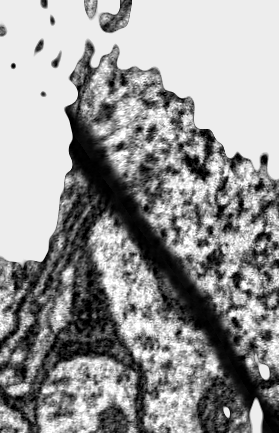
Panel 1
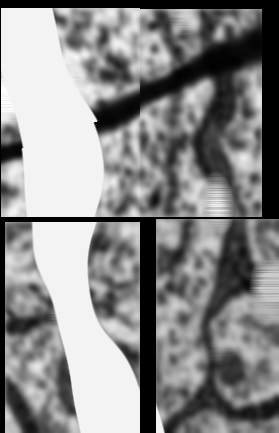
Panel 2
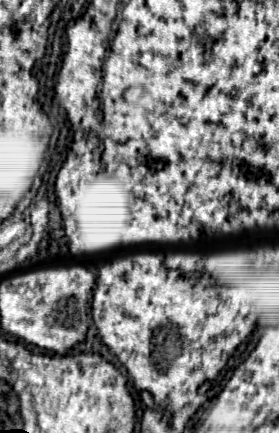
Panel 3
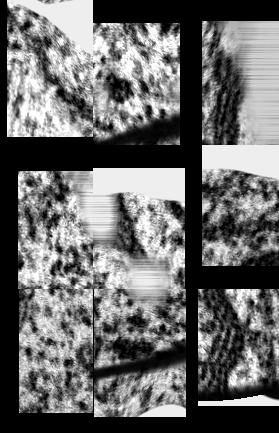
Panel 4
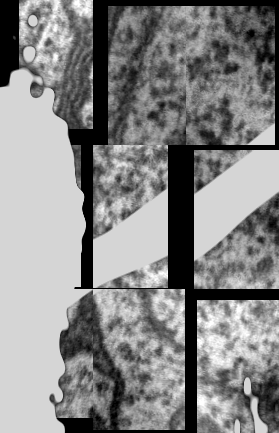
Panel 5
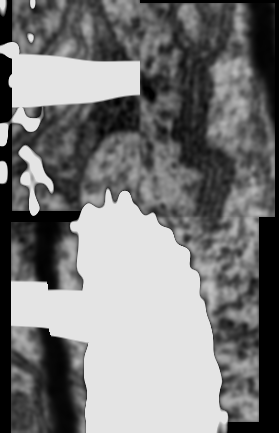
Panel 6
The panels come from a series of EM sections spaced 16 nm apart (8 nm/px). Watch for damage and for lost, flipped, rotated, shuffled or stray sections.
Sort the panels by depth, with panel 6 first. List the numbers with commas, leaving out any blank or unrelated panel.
6, 3, 4, 2, 5, 1

